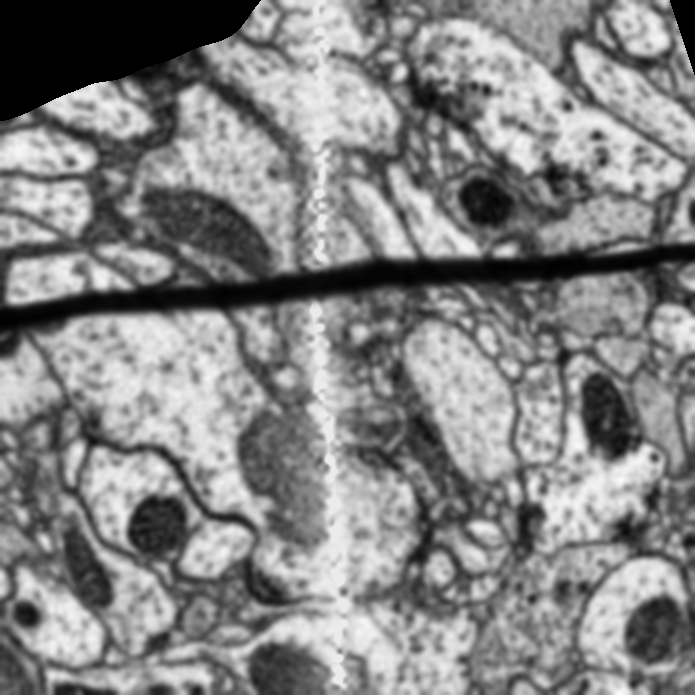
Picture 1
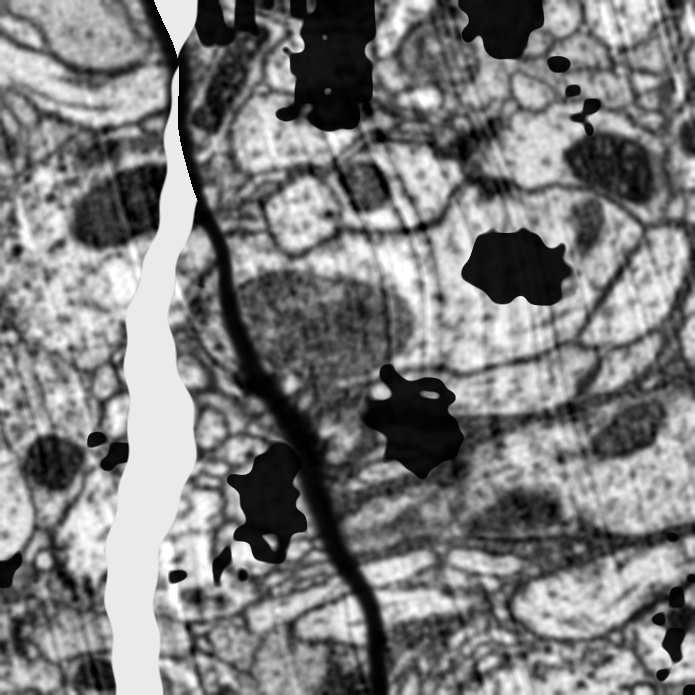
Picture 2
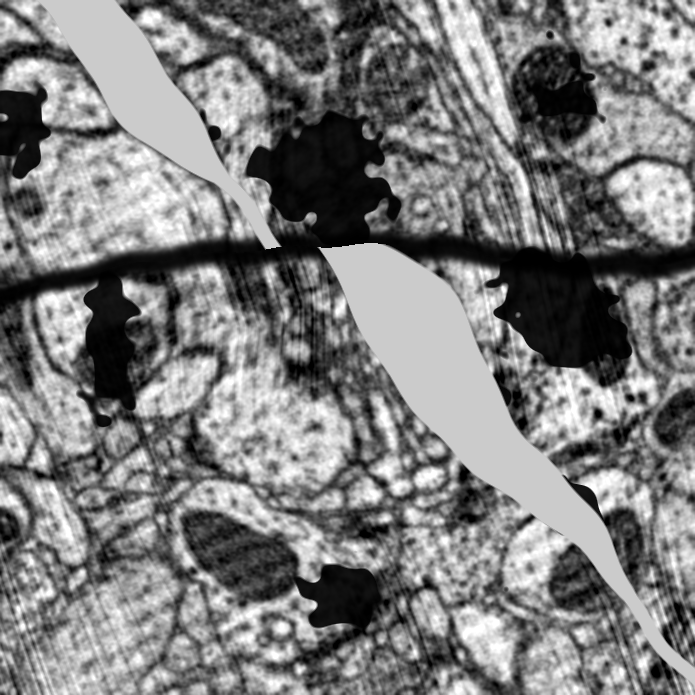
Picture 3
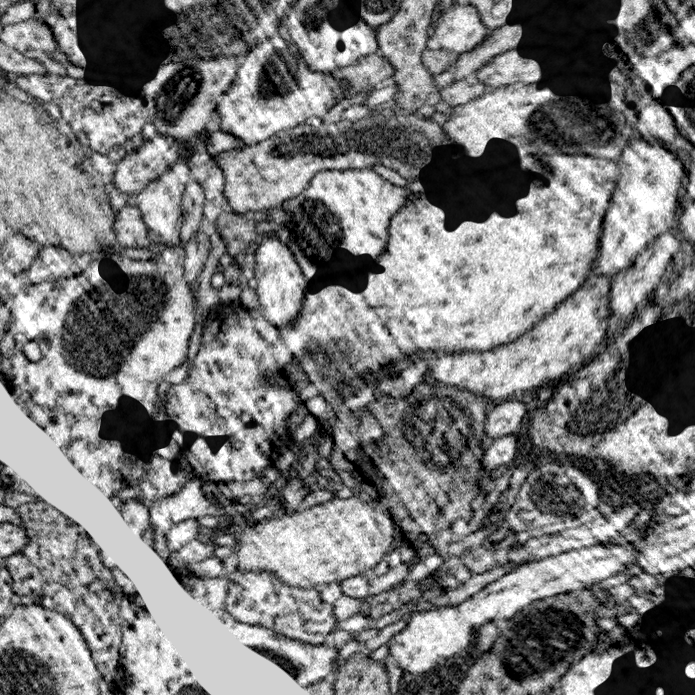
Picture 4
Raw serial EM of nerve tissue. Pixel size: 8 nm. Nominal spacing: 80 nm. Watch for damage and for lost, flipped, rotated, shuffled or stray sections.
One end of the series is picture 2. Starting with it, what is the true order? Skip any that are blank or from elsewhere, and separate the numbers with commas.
2, 1, 4, 3

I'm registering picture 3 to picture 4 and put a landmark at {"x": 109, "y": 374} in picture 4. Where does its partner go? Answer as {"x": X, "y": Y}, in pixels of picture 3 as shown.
{"x": 287, "y": 553}

